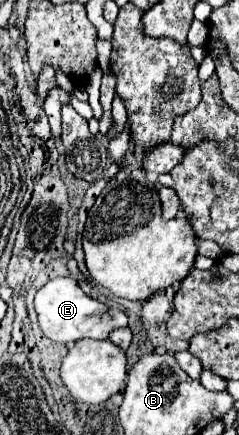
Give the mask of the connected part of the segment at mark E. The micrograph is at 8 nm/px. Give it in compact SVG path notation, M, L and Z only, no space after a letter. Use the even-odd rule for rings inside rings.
M58 277L48 281L34 299L40 327L48 339L54 343L72 343L84 337L90 339L108 339L110 331L116 329L114 313L104 303L88 297L72 277Z

